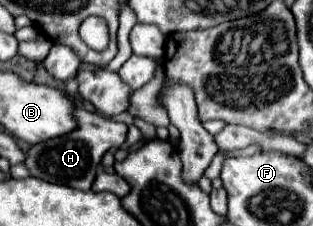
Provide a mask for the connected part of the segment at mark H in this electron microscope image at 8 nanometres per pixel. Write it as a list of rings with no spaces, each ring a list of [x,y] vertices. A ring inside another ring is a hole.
[[[77,109],[75,117],[79,123],[77,131],[73,131],[65,137],[57,137],[57,139],[33,145],[27,153],[25,165],[29,167],[33,177],[45,179],[49,183],[59,183],[59,185],[75,187],[81,191],[89,191],[95,181],[95,173],[99,169],[103,153],[109,151],[111,147],[121,147],[125,143],[127,125],[113,121],[109,117],[103,117],[101,113],[91,113],[85,109]],[[45,163],[47,163],[47,167],[45,167]]]

